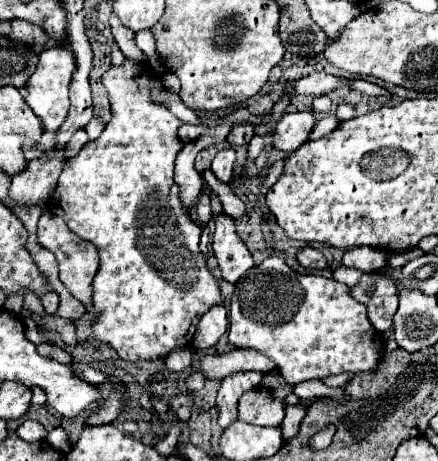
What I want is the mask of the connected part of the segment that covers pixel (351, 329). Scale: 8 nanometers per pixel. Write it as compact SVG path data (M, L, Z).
M269 257L245 271L235 285L229 341L273 359L289 385L339 373L363 373L383 361L381 335L369 323L366 310L349 295L347 285L319 275L299 275L283 259Z

